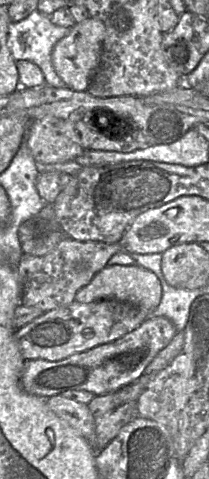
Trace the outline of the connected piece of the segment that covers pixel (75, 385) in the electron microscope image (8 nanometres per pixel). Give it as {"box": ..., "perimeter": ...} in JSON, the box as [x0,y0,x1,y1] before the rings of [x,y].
{"box":[20,316,177,398],"perimeter":[[[149,316],[139,327],[110,343],[75,353],[58,361],[33,359],[25,362],[20,384],[29,394],[49,398],[68,390],[86,390],[97,395],[119,390],[143,375],[155,356],[177,333],[171,320]]]}

